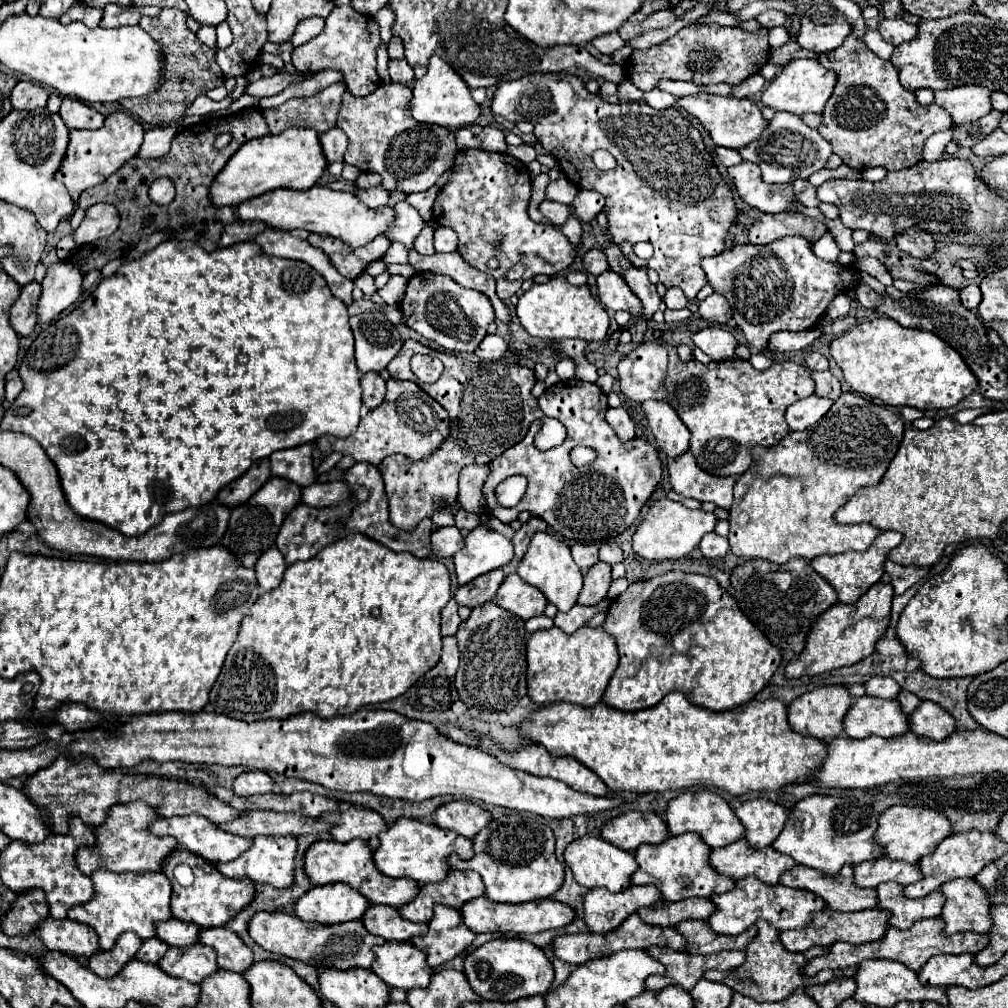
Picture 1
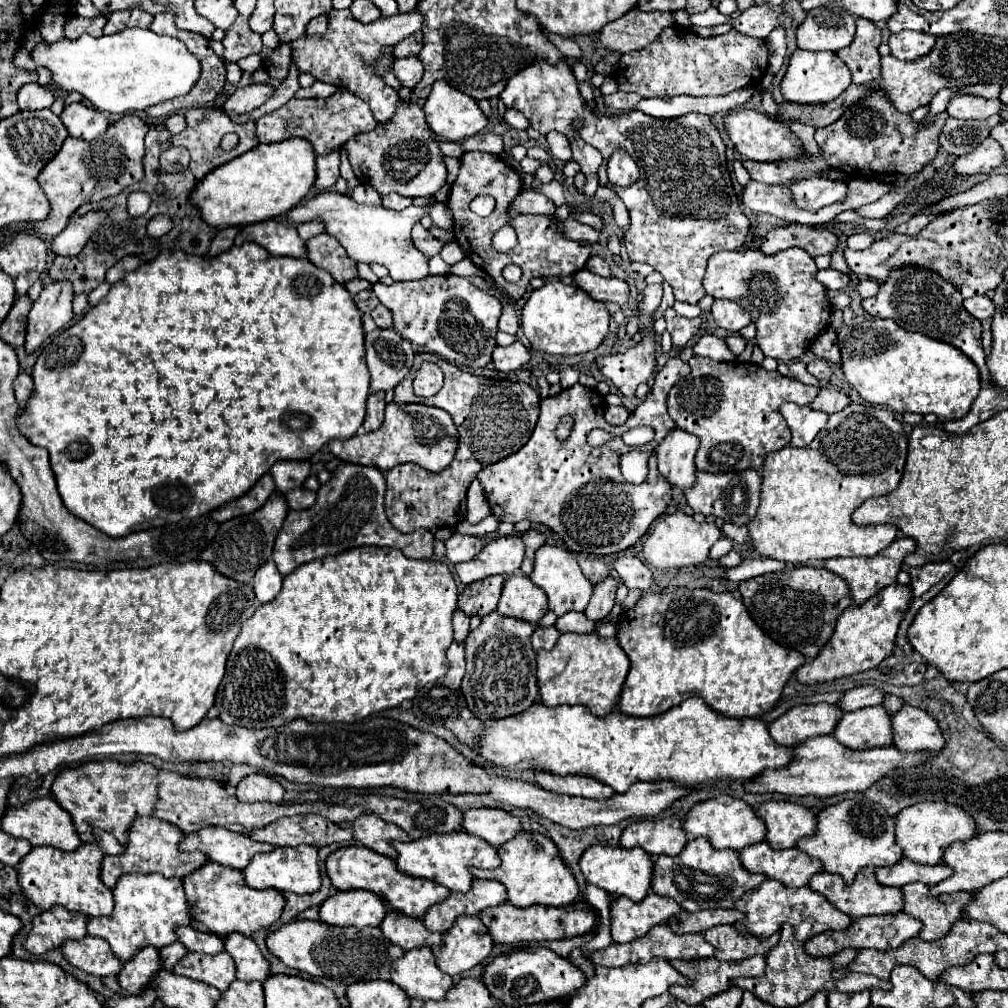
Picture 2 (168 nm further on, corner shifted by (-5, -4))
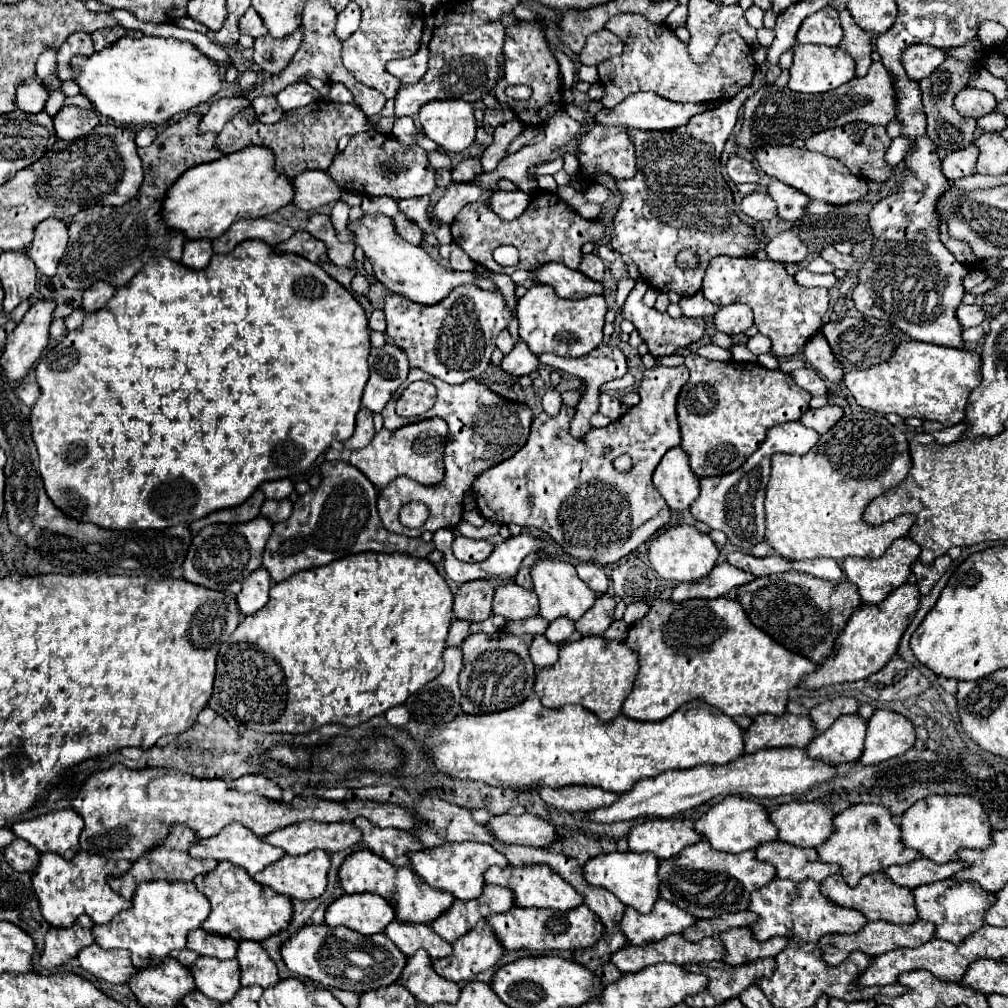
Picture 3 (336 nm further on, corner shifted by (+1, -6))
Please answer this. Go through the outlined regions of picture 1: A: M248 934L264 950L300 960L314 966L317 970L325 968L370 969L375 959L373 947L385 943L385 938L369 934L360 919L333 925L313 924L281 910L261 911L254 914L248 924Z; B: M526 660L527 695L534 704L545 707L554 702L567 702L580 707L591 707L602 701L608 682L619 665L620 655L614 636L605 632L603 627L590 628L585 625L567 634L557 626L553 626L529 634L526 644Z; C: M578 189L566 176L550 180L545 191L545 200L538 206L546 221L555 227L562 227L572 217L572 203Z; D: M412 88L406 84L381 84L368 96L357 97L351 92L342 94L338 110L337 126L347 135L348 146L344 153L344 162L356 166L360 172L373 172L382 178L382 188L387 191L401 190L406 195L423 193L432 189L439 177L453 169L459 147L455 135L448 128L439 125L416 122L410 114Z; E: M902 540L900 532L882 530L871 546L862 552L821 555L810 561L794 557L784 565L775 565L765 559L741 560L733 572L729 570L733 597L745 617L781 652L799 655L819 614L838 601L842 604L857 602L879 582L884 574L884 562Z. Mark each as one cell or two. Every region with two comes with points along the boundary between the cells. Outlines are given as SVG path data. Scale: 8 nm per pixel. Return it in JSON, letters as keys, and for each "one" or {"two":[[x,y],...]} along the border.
{"A":"one","B":"one","C":{"two":[[545,199],[566,203],[571,207]]},"D":"one","E":{"two":[[810,561],[809,564],[832,587],[838,600]]}}

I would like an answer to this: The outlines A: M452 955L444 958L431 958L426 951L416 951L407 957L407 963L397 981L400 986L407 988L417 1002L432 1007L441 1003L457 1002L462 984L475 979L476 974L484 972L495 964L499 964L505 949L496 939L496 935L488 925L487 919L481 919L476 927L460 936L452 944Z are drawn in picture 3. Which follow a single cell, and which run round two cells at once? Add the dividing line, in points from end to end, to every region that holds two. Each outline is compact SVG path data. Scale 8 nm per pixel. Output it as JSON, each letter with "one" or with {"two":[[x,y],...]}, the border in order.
{"A":{"two":[[432,958],[431,965],[437,974],[445,979],[461,984]]}}

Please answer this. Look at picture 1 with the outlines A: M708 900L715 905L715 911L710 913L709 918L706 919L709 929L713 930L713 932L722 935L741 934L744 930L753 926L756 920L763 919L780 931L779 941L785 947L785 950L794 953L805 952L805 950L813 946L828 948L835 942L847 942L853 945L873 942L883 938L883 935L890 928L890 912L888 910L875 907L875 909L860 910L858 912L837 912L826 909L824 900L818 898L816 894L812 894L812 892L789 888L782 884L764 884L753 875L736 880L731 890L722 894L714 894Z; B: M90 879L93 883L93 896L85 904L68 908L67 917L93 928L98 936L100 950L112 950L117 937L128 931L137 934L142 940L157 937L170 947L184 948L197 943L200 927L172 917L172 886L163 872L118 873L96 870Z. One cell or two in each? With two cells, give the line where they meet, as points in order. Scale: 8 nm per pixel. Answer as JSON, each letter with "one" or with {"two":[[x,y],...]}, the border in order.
{"A":{"two":[[825,909],[816,911],[810,921],[800,929],[780,931]]},"B":{"two":[[171,917],[158,921],[154,925],[155,936]]}}

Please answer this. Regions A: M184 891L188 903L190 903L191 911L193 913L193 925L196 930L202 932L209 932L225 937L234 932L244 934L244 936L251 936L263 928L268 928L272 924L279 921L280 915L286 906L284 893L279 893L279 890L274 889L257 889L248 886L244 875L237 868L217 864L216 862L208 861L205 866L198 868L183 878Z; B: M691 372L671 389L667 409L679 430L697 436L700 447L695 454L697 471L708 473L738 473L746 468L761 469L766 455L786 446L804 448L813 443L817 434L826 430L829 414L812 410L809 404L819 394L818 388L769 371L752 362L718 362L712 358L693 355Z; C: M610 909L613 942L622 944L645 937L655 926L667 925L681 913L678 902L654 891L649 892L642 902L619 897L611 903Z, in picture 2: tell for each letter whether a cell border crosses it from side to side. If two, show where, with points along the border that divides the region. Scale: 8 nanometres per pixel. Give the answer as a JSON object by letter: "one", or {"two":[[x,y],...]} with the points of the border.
{"A":"one","B":{"two":[[808,405],[785,402],[779,409],[789,429],[789,444]]},"C":"one"}

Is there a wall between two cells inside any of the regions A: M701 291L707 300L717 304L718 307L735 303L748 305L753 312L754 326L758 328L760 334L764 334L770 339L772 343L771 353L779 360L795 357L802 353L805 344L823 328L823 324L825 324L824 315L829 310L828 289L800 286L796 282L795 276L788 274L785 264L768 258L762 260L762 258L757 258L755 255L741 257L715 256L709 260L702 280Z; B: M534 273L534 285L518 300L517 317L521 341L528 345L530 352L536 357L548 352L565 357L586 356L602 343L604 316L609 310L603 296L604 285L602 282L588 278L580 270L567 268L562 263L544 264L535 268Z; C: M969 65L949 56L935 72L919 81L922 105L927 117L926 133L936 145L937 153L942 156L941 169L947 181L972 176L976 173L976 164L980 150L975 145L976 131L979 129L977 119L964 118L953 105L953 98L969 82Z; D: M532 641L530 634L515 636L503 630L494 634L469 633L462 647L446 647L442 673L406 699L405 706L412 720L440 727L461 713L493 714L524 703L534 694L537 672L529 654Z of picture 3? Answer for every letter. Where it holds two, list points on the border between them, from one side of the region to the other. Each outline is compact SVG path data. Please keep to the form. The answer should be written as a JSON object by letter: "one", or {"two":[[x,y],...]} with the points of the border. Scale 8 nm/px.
{"A":"one","B":{"two":[[535,283],[547,283],[558,296],[563,298],[581,298],[593,294],[602,295]]},"C":{"two":[[974,143],[955,149],[942,156]]},"D":{"two":[[461,647],[462,667],[458,674],[458,688],[460,691],[460,708],[463,712]]}}

